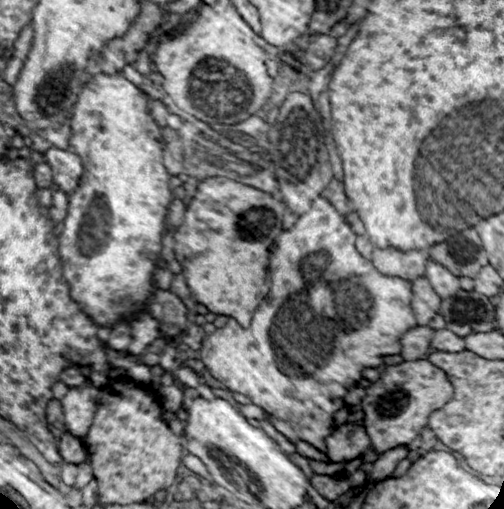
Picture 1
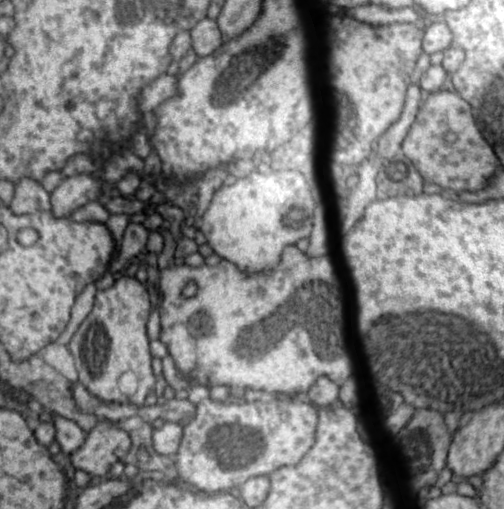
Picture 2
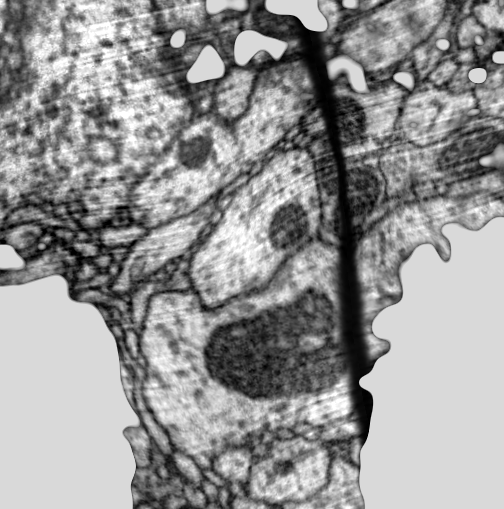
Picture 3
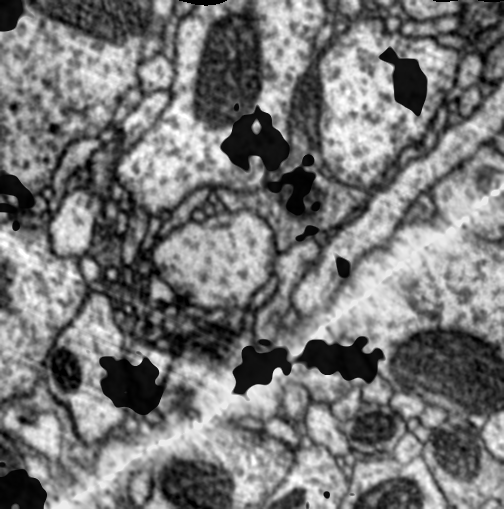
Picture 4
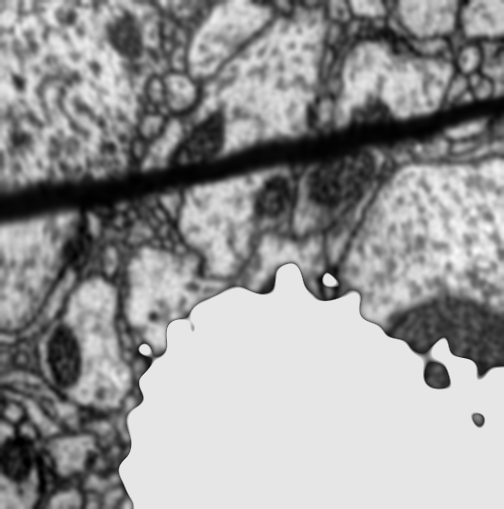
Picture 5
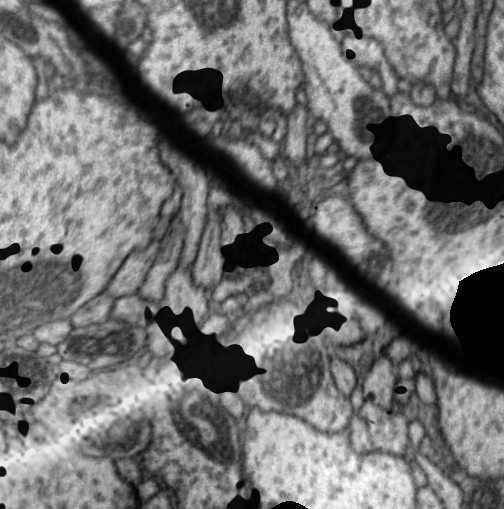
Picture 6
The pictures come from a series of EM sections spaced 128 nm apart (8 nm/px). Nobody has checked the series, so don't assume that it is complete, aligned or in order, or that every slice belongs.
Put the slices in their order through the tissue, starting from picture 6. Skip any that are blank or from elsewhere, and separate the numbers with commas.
6, 4, 2, 5, 1, 3

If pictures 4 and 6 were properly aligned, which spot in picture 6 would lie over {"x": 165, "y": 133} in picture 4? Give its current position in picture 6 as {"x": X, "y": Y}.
{"x": 276, "y": 49}

